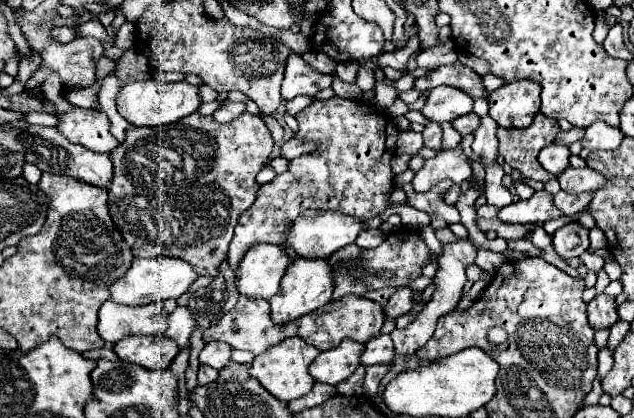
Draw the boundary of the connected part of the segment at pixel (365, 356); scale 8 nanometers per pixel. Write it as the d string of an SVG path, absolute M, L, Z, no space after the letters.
M379 334L377 338L371 338L365 344L365 352L361 354L361 364L363 366L373 366L377 362L387 364L395 356L393 352L393 340L389 334Z

